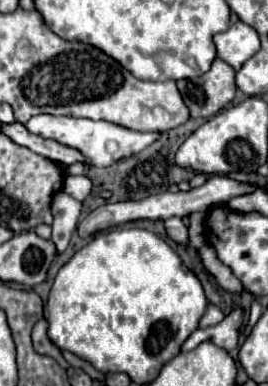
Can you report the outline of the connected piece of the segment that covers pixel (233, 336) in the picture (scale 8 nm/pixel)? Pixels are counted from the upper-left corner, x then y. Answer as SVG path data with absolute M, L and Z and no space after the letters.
M233 309L219 325L213 325L213 327L207 327L207 329L197 329L181 347L181 351L191 351L195 349L199 343L203 341L211 341L215 343L217 347L223 347L223 349L233 349L237 345L237 339L239 339L239 327L243 325L243 311L241 309Z

